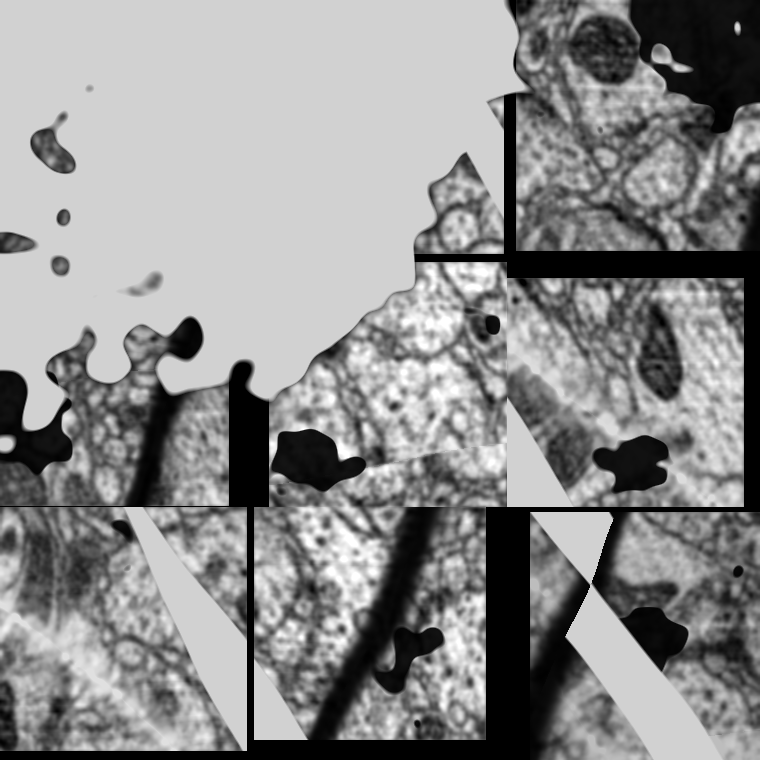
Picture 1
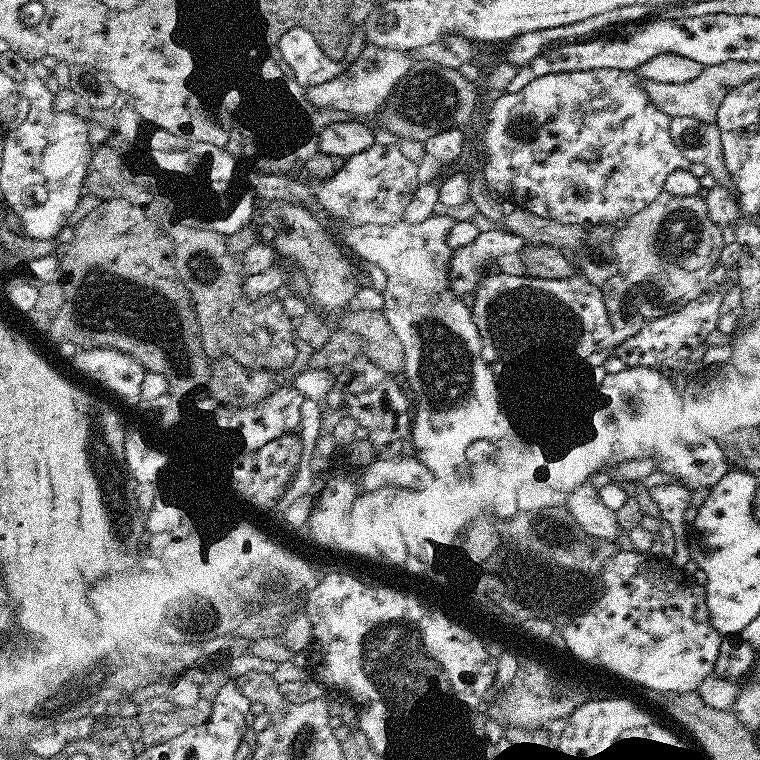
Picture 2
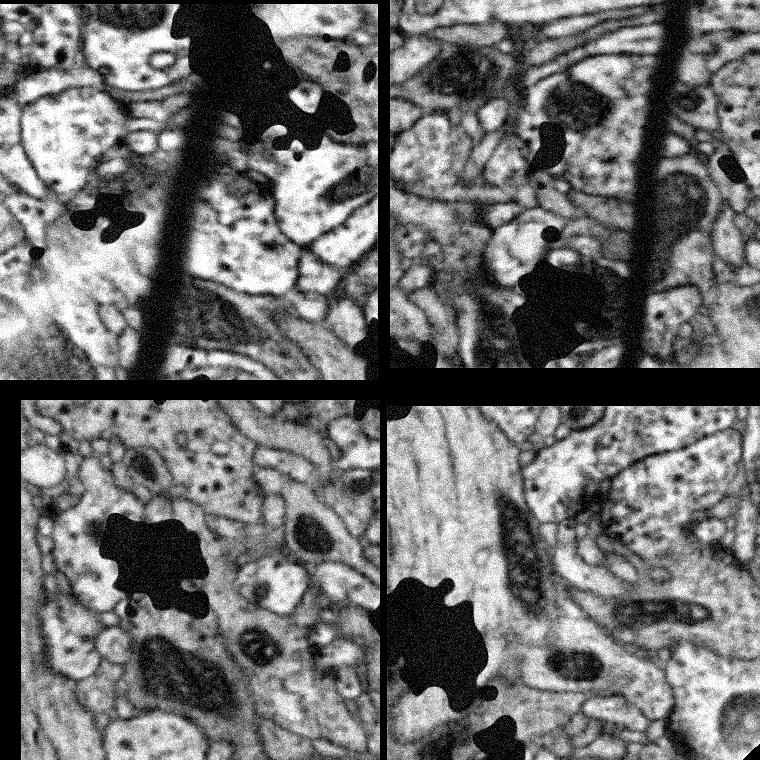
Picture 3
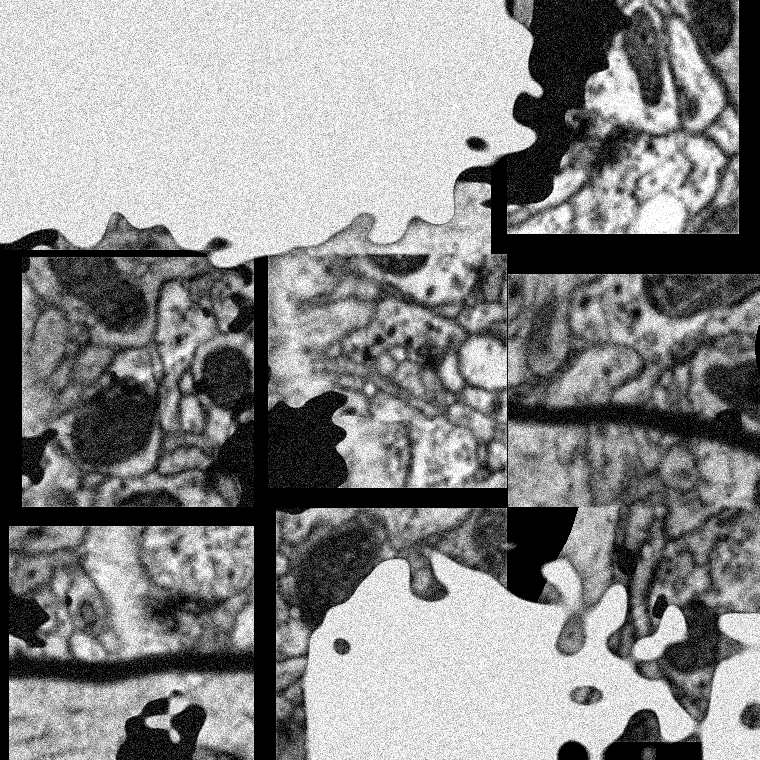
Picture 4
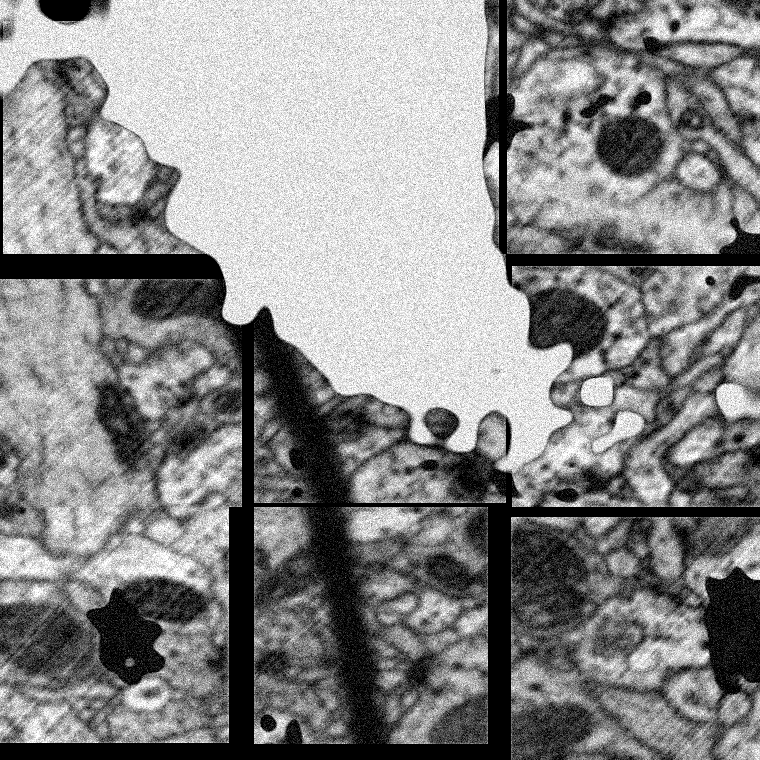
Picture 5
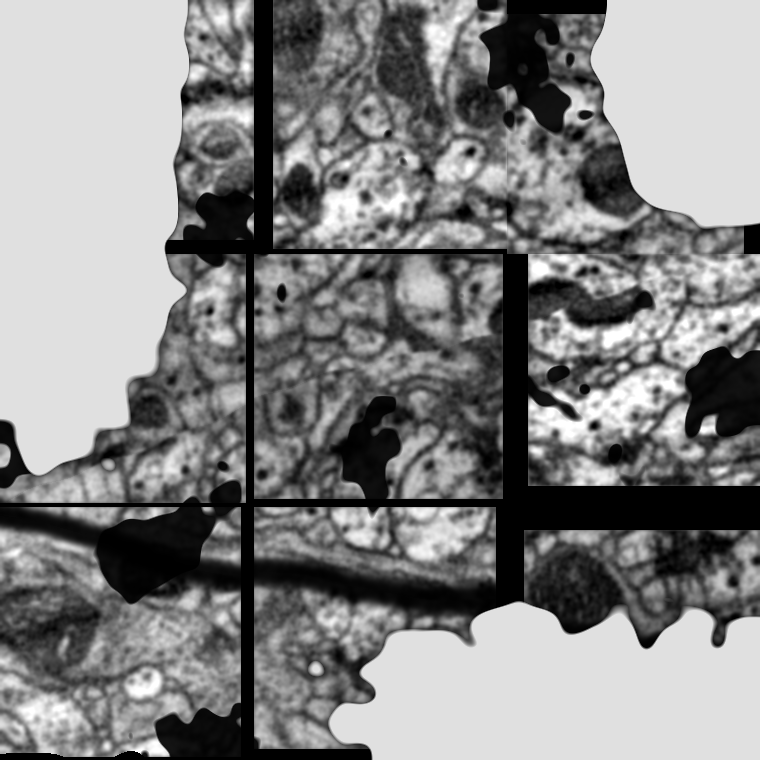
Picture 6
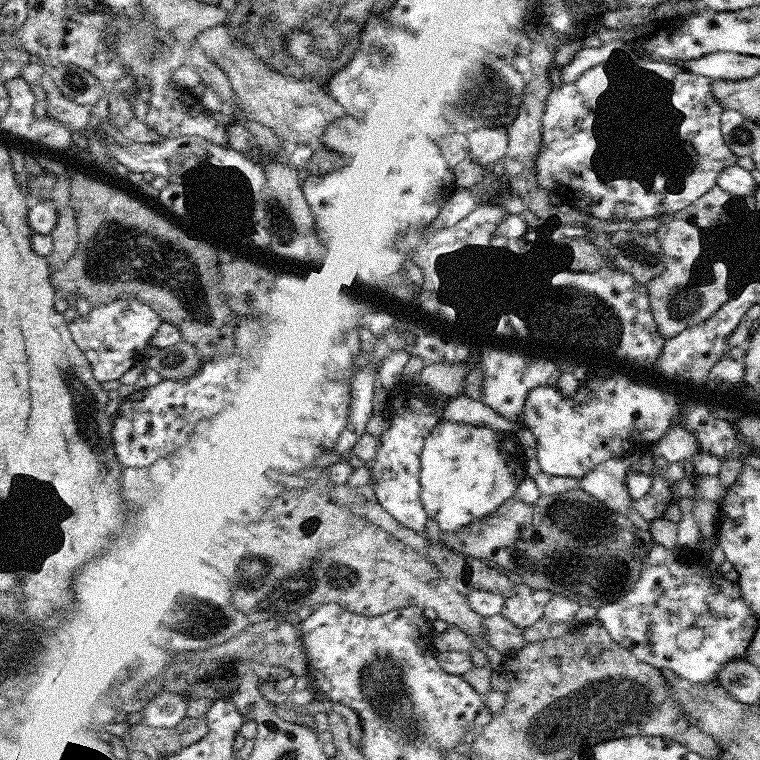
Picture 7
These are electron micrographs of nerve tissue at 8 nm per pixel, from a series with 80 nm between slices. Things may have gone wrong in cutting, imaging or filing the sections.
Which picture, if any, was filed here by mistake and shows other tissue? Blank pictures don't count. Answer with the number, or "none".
1

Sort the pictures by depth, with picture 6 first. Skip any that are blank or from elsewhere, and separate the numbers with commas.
6, 5, 7, 2, 3, 4

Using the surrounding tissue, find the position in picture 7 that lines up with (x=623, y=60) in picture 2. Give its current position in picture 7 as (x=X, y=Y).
(x=676, y=55)

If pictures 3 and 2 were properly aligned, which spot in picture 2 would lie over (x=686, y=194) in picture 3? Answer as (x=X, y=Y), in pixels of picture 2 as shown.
(x=686, y=228)

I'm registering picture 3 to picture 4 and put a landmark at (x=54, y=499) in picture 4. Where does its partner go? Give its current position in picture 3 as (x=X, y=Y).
(x=498, y=271)

